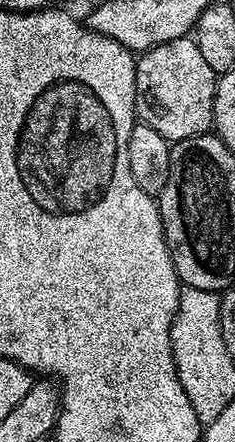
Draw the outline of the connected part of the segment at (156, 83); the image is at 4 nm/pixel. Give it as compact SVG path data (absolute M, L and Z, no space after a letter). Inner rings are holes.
M193 36L172 39L168 43L160 43L160 47L152 47L141 54L136 61L136 103L134 112L141 124L160 131L164 139L171 143L195 137L201 133L211 132L214 123L214 100L218 77L208 67L204 55L200 55L200 47Z

